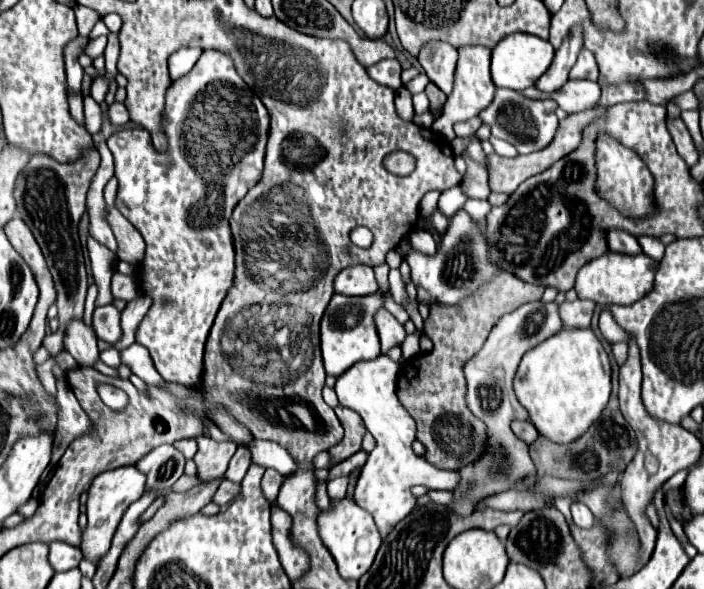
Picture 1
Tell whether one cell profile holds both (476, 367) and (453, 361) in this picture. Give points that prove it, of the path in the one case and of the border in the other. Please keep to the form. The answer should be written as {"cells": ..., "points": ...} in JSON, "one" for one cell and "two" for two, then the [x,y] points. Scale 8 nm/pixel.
{"cells":"two","points":[[483,422],[468,409],[468,403],[465,400],[466,380],[463,368],[467,360],[472,358],[485,345],[491,330],[501,319]]}

